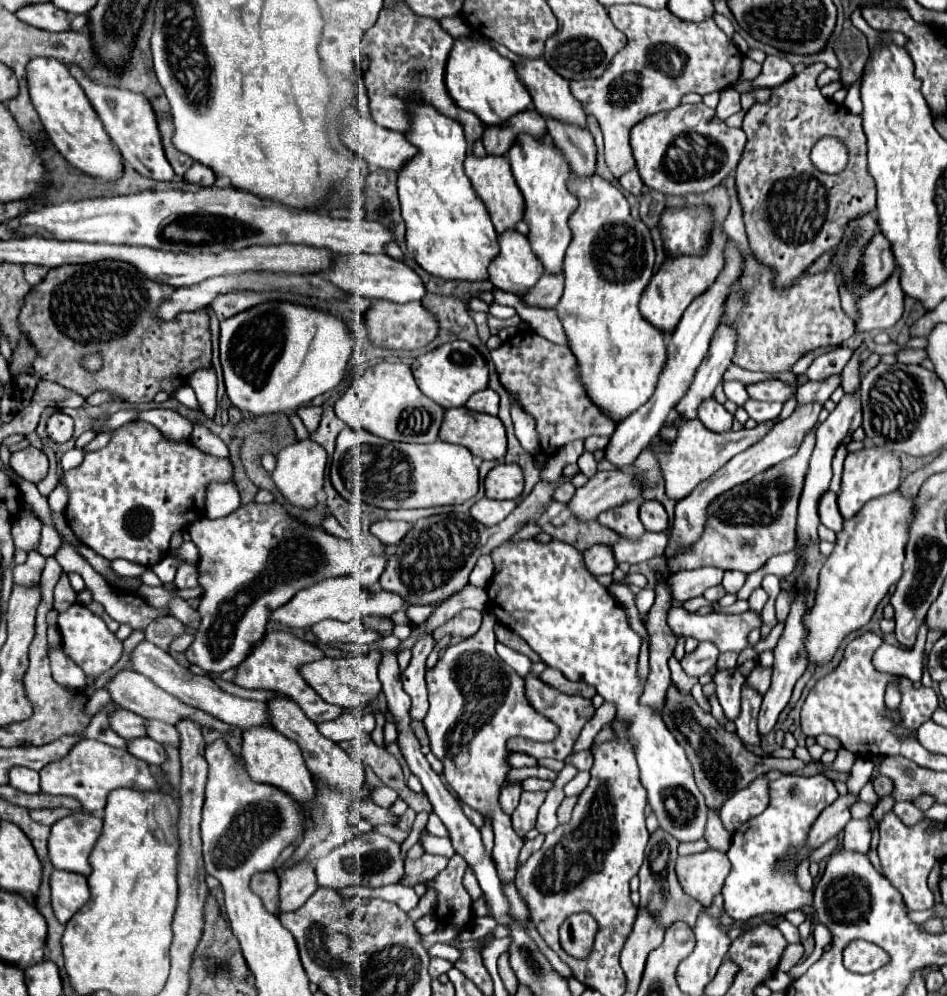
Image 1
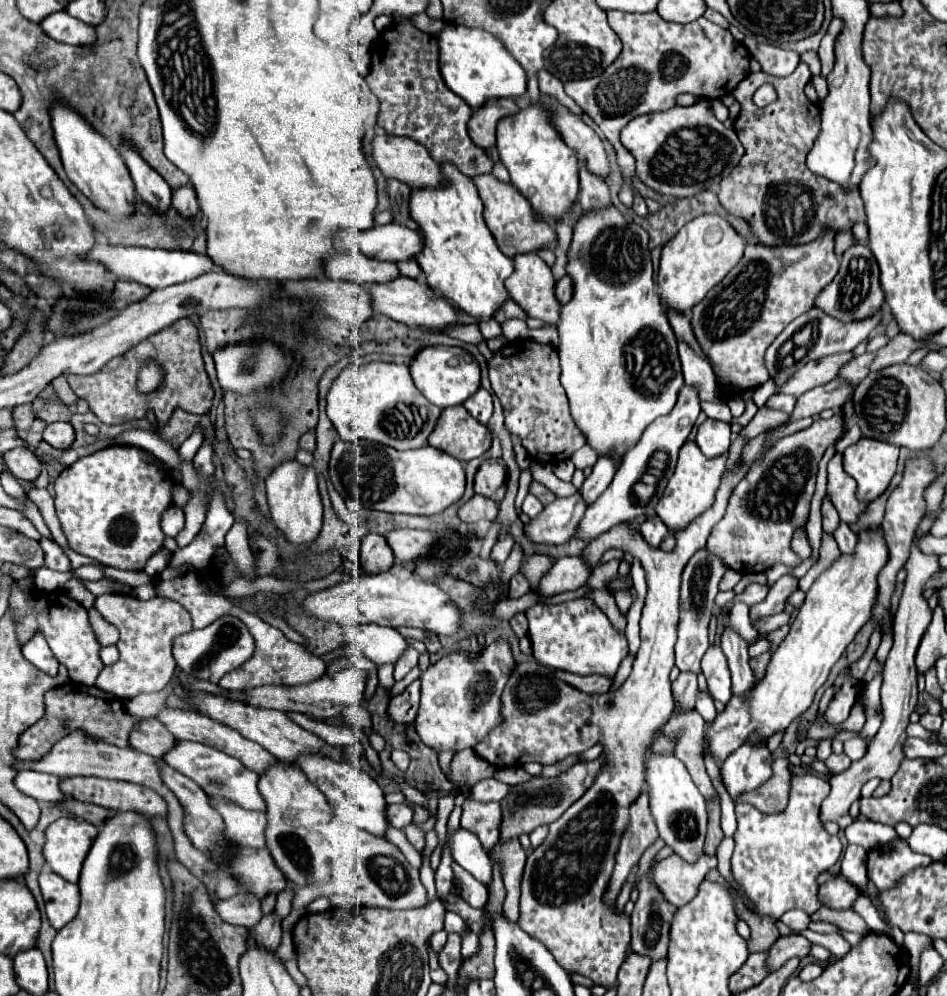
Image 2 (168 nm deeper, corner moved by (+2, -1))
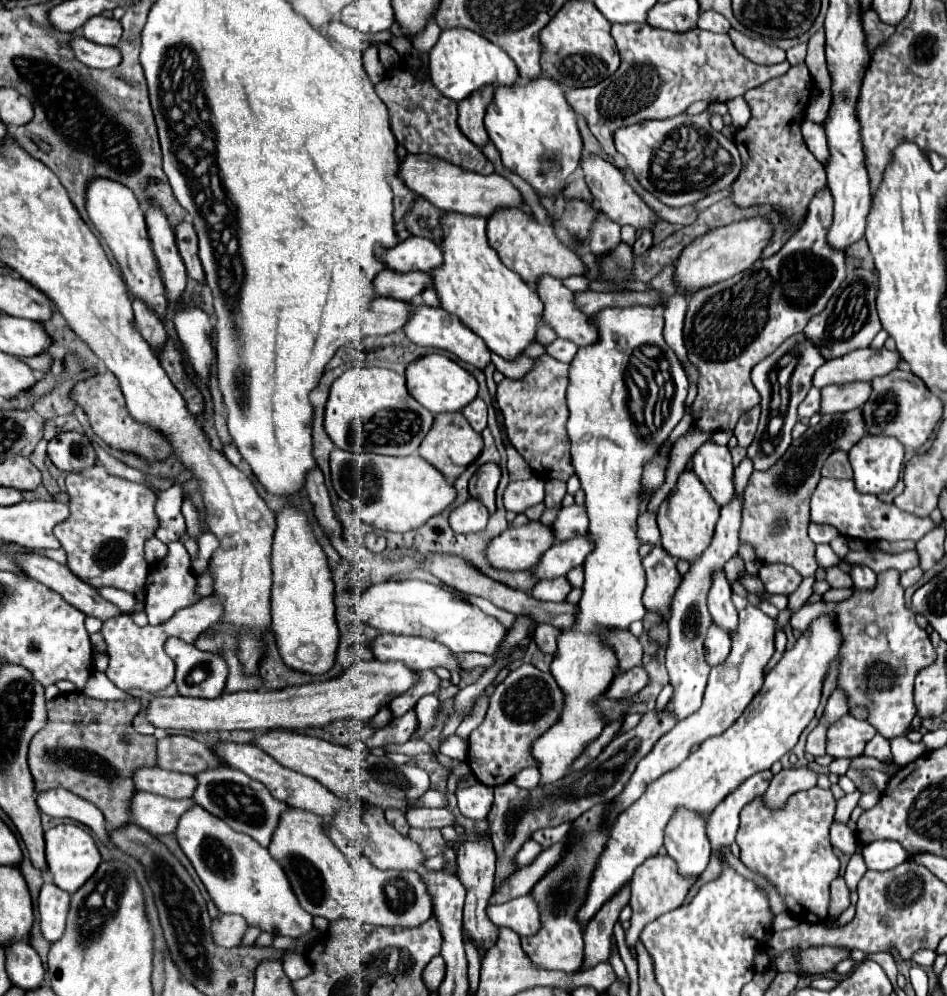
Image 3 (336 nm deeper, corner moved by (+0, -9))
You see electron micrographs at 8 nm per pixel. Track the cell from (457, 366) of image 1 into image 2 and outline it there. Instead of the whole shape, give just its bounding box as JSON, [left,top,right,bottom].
[409,346,479,408]

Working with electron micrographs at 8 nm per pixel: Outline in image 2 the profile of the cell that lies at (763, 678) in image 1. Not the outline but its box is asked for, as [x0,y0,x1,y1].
[749,652,771,678]

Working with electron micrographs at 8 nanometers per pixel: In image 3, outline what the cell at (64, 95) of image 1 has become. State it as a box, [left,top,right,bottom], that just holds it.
[85,176,167,318]

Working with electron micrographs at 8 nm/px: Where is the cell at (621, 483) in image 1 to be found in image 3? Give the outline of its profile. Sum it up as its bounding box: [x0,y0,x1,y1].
[487,522,555,570]

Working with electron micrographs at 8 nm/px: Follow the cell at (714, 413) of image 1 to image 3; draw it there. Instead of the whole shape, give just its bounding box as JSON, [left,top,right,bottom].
[693,440,733,504]

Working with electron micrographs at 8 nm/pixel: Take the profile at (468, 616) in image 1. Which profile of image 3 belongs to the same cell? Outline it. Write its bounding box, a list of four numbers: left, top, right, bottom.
[415,694,439,736]

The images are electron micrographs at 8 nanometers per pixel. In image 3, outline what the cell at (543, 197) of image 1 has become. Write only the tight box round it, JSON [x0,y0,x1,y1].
[485,76,583,200]

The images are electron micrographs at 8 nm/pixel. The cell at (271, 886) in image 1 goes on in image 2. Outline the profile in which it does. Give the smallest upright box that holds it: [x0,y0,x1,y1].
[215,894,261,928]

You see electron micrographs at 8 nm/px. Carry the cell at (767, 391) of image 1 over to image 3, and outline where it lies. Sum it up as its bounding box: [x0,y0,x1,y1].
[813,348,899,388]

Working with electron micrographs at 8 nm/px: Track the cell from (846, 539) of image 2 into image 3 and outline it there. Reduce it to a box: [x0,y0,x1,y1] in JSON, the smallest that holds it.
[851,564,875,590]

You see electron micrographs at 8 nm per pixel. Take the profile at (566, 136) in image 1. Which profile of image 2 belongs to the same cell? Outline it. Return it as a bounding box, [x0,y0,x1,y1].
[579,166,611,212]

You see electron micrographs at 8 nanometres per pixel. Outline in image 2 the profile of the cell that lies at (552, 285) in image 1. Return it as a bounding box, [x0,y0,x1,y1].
[555,276,573,304]

